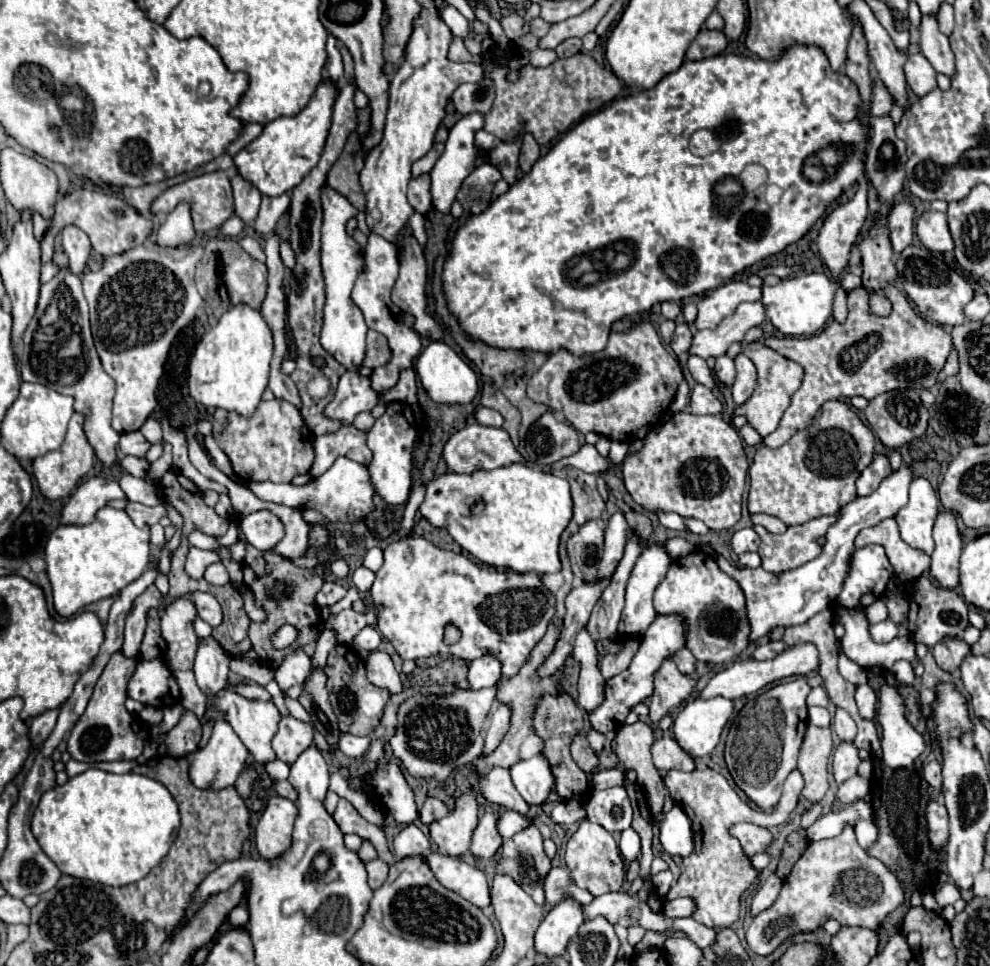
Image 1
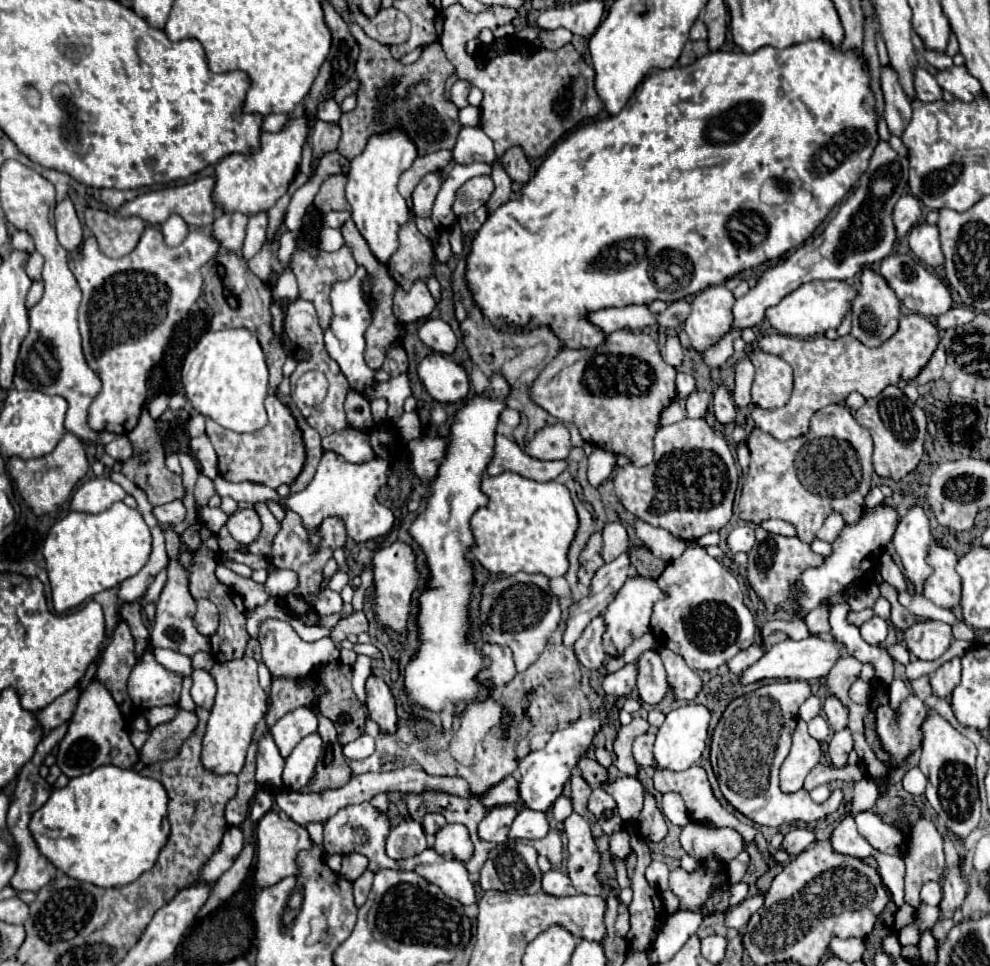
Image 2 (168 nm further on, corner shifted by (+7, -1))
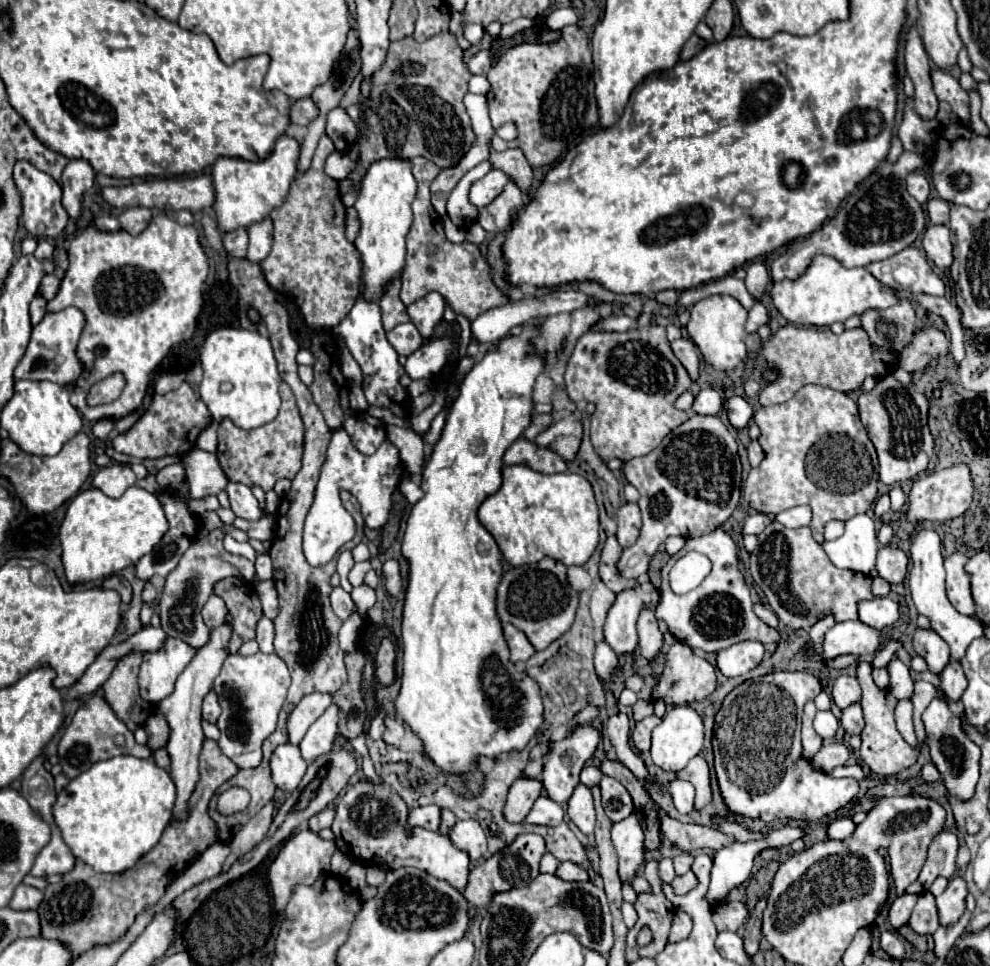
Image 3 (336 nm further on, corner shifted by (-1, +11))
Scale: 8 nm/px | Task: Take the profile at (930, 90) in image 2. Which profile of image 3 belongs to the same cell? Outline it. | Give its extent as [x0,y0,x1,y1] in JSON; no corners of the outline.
[931,69,971,125]

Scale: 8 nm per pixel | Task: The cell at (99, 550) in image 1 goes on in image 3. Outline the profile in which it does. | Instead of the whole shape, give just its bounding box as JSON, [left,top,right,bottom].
[59,487,169,581]

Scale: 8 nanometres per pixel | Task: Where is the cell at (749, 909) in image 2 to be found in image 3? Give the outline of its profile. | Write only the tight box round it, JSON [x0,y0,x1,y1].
[711,901,749,931]

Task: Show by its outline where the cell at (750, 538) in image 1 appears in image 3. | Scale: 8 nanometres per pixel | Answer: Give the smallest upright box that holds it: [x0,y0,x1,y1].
[743,513,771,535]

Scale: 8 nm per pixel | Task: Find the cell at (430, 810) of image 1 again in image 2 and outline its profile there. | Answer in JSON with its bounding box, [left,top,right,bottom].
[421,813,447,835]

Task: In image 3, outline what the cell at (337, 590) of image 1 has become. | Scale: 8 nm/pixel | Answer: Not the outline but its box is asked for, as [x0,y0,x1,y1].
[331,587,353,619]

